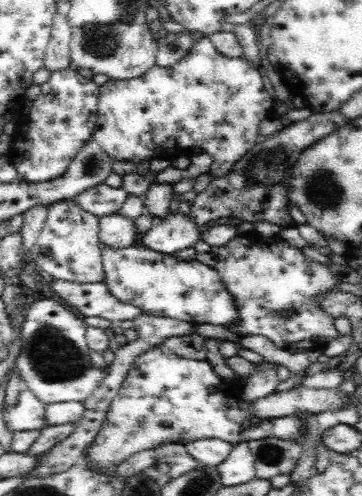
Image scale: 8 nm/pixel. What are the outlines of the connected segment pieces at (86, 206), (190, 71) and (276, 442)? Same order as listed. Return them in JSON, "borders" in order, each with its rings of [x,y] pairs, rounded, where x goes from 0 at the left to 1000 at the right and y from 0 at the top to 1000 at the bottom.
{"borders":[[[[279,367],[243,377],[207,397],[193,397],[210,415],[232,427],[265,438],[287,438],[315,431],[331,417],[354,391],[337,377],[315,379]]],[[[575,75],[539,81],[519,105],[470,137],[425,129],[409,145],[359,161],[304,161],[276,175],[268,206],[268,236],[257,276],[271,292],[323,323],[362,323],[378,331],[384,319],[464,319],[486,315],[528,294],[558,296],[586,319],[586,349],[613,359],[641,347],[652,327],[680,315],[721,284],[718,246],[757,224],[757,206],[729,181],[724,153],[702,133],[669,115],[624,117],[597,105]]],[[[757,881],[685,889],[704,923],[707,962],[749,968],[765,956],[801,954],[831,913],[823,889]]]]}

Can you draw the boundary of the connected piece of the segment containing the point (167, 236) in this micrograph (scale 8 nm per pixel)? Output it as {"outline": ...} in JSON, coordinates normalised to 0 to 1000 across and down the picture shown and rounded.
{"outline":[[[464,427],[384,476],[384,492],[448,512],[483,514],[550,484],[555,462],[533,440]]]}

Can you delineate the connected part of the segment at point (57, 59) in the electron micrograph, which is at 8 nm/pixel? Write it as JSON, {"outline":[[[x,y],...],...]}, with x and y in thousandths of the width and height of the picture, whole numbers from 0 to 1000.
{"outline":[[[163,22],[144,30],[138,77],[119,117],[122,133],[138,143],[177,141],[196,123],[191,85],[196,52],[188,34]]]}

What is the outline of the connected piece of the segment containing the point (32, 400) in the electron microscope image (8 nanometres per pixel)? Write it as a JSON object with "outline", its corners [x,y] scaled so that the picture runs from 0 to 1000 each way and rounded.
{"outline":[[[55,784],[33,819],[6,819],[6,849],[30,873],[116,865],[122,819],[83,784]]]}

